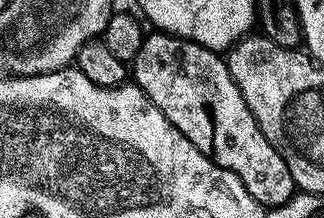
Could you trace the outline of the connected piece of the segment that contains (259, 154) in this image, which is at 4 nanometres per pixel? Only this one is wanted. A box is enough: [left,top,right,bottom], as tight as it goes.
[130,30,289,202]

